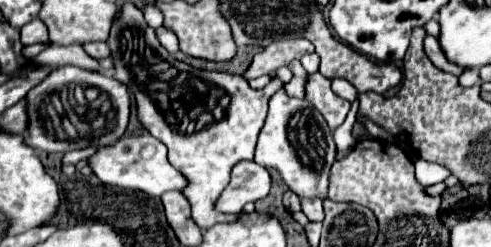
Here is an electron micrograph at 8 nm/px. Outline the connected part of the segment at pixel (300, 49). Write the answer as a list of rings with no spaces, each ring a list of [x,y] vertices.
[[[304,37],[274,41],[262,53],[254,55],[250,67],[244,71],[244,77],[256,79],[260,75],[274,73],[278,67],[288,65],[292,59],[300,59],[306,53],[314,53],[314,45]]]

